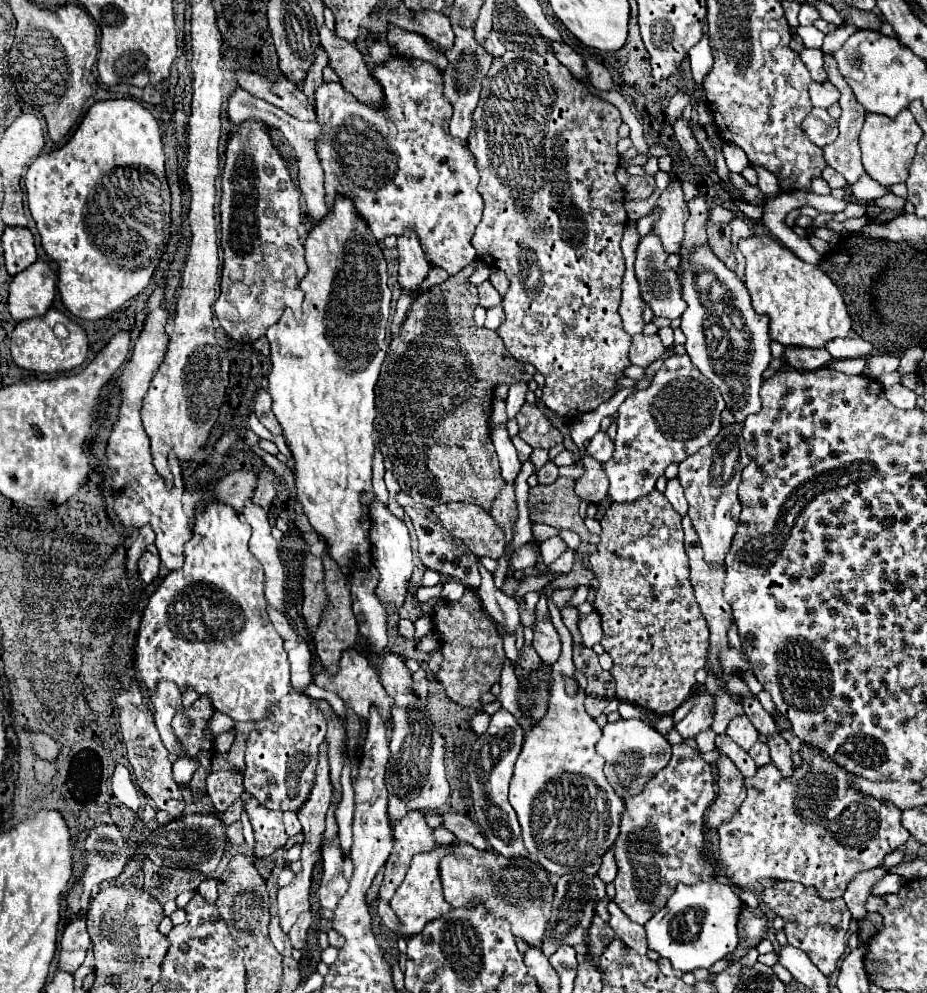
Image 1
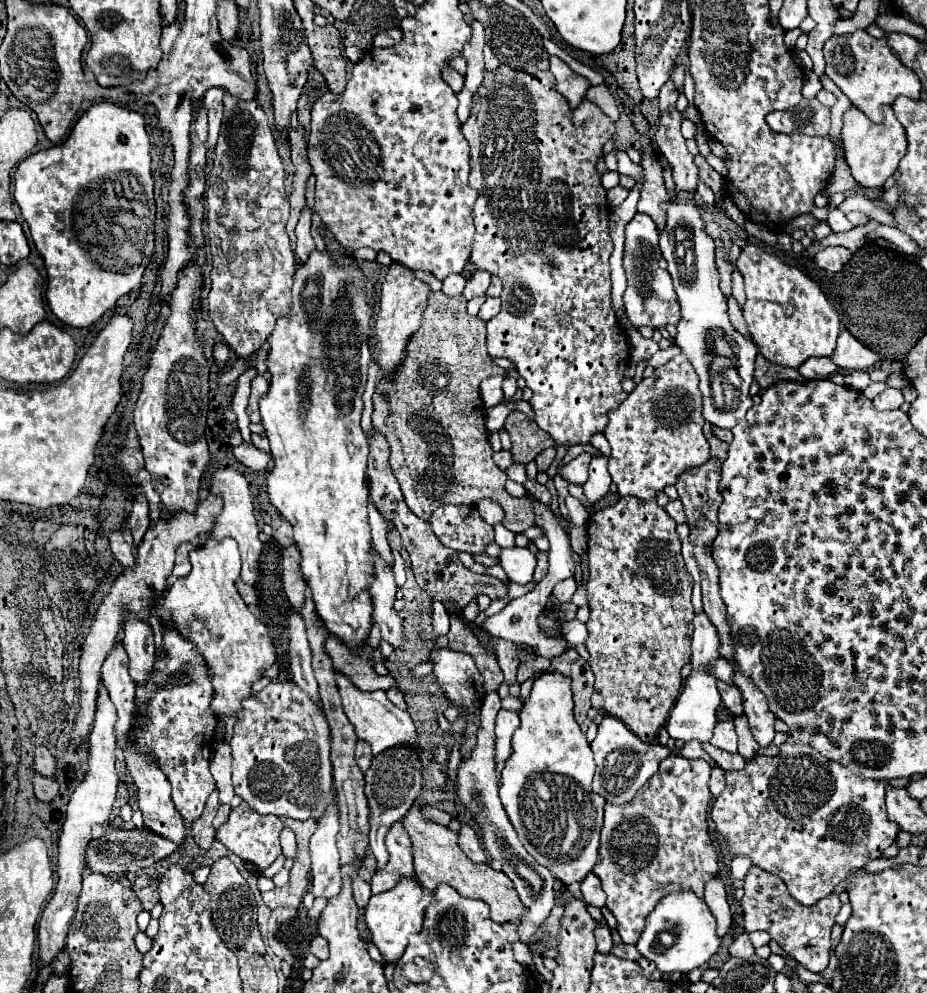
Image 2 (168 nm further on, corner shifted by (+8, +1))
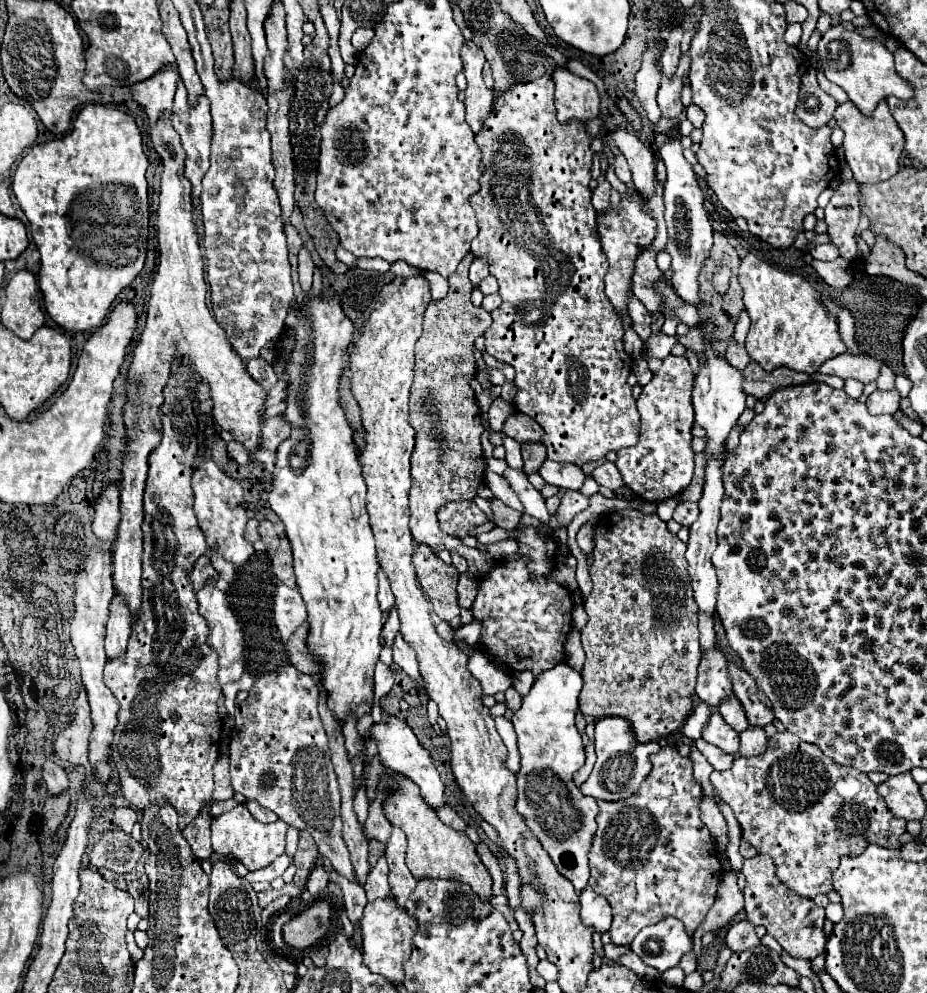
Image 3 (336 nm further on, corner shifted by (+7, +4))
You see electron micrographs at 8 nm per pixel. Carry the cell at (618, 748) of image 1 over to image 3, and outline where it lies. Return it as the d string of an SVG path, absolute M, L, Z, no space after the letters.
M618 716L600 718L596 722L596 756L598 756L598 760L596 760L594 770L588 776L588 780L580 786L582 794L600 798L600 800L610 800L610 802L626 800L640 788L644 778L650 774L652 764L650 764L648 756L658 750L660 750L658 742L640 744L634 738L630 722L626 722L624 718L618 718Z

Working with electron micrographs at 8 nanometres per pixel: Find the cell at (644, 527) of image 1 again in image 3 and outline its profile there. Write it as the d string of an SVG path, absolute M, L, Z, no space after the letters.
M624 508L624 510L610 514L608 518L604 518L596 526L594 550L592 550L594 564L590 566L590 578L592 578L594 588L592 588L592 596L584 602L584 610L588 614L588 624L580 630L582 632L582 646L584 646L584 652L586 652L586 662L584 662L584 668L582 668L584 688L580 692L580 710L582 710L582 714L586 714L586 716L590 714L594 718L604 718L604 716L610 716L610 714L626 718L632 724L632 730L634 730L638 742L652 742L652 740L658 740L662 736L668 736L670 732L676 732L694 706L696 668L698 668L698 662L702 660L702 652L700 652L700 644L698 644L698 616L696 616L698 610L696 610L694 598L692 598L690 574L688 574L684 552L686 552L686 544L680 542L680 538L668 530L666 522L660 520L656 512L644 514L636 508Z

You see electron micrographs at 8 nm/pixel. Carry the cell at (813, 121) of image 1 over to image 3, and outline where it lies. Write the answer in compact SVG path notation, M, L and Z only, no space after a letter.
M810 68L802 76L802 88L800 88L800 98L796 106L798 118L810 128L820 128L832 120L836 106L838 106L836 100L820 88L816 80L816 70Z

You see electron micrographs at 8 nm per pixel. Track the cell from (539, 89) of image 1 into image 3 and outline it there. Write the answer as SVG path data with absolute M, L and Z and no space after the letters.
M542 76L534 82L520 82L518 86L510 86L510 90L504 90L502 94L494 96L492 102L492 112L484 118L482 130L476 134L476 144L482 152L482 166L484 172L480 176L480 190L470 196L470 204L474 206L476 218L478 218L478 236L472 240L472 254L476 258L486 258L490 266L490 274L498 280L500 284L500 296L502 304L498 310L492 312L494 326L490 326L484 332L486 338L486 352L494 356L500 362L508 362L516 370L516 386L518 394L514 398L516 410L528 414L534 418L546 432L542 438L542 444L548 448L548 458L556 462L572 462L582 466L584 462L598 460L606 456L610 450L620 450L624 446L634 446L638 442L638 410L636 410L636 400L632 396L632 388L626 382L628 374L632 370L632 358L624 350L624 328L620 318L616 316L614 308L610 306L610 300L604 294L604 276L608 270L608 260L606 254L602 252L602 242L598 238L598 212L592 206L592 190L590 190L590 166L592 166L592 136L586 132L584 122L558 122L556 118L556 108L554 108L554 82L550 76Z

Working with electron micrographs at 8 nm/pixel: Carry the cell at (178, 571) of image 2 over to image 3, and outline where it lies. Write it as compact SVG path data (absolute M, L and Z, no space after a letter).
M208 556L198 558L198 562L192 566L192 570L188 570L188 578L190 578L194 590L200 590L210 576L218 578L218 572L214 570L214 566L212 566L212 562L210 562Z

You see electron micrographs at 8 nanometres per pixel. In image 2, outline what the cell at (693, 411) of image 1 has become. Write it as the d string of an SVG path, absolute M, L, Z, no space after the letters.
M683 353L675 355L669 363L655 369L651 377L639 381L621 407L609 413L605 431L613 451L609 475L617 485L619 495L633 495L643 501L657 499L667 485L675 485L681 473L697 469L709 459L697 383L697 373L687 357Z

